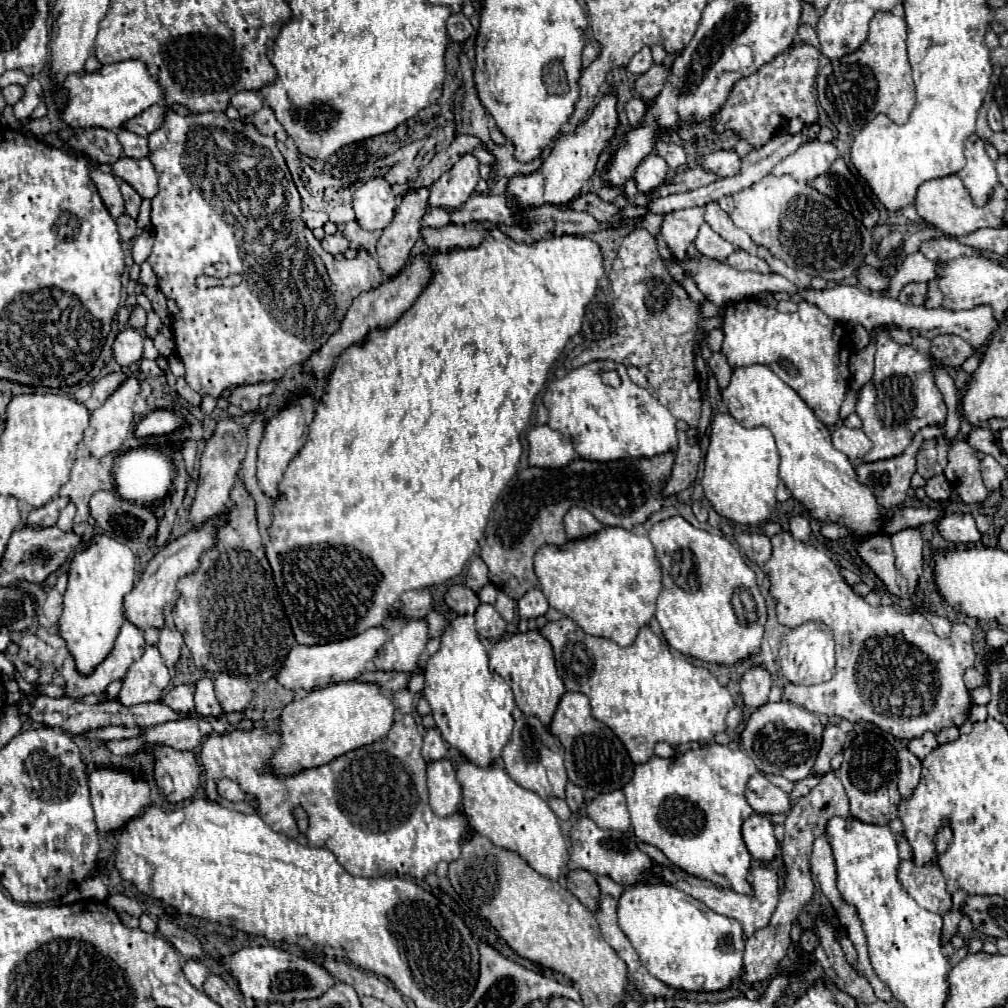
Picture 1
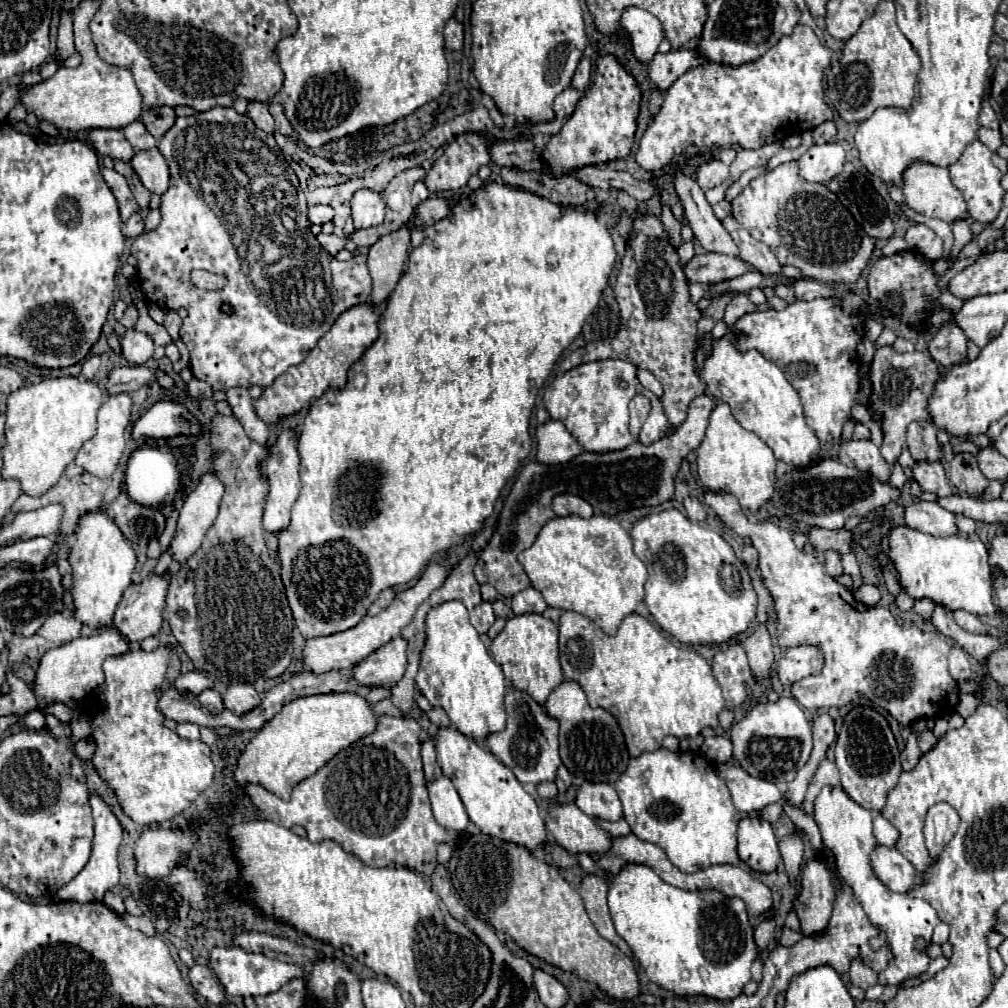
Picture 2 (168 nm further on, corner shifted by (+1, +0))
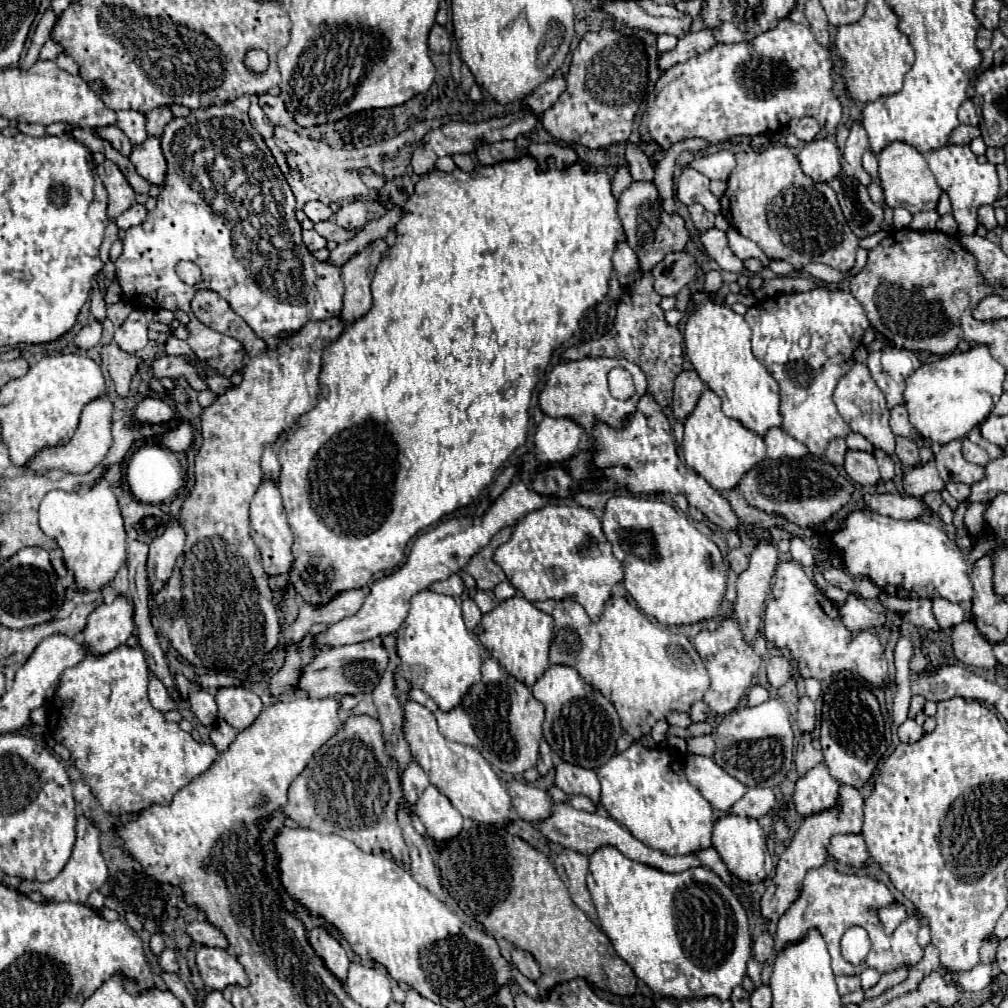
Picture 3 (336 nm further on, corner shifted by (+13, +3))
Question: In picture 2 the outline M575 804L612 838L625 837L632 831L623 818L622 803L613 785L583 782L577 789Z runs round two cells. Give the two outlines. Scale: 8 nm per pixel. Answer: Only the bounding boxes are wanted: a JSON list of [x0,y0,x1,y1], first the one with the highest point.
[[576,782,623,822],[594,818,632,838]]

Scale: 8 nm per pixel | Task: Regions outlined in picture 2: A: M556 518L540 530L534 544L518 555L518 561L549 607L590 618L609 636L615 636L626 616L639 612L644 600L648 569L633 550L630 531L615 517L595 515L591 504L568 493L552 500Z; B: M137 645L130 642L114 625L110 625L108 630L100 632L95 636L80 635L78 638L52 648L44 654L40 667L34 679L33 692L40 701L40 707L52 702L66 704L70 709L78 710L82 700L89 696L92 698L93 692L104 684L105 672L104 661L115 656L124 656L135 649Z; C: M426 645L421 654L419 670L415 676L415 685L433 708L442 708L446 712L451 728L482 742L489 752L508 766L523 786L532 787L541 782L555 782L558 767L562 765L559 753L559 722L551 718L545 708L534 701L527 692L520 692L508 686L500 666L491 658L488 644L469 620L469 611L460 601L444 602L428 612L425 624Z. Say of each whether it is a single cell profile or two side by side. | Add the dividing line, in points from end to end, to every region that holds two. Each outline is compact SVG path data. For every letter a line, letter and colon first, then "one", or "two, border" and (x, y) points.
A: two, border (593, 515), (587, 518), (579, 515), (556, 517)
B: one
C: two, border (508, 686), (503, 700), (505, 728), (491, 733), (482, 742)

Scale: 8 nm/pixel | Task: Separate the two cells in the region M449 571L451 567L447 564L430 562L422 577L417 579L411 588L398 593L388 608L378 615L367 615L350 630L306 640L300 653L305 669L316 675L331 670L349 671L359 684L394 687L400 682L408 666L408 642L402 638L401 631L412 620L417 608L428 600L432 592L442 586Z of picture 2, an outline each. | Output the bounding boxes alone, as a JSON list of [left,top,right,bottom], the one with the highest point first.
[[300,561,451,675],[350,635,408,687]]

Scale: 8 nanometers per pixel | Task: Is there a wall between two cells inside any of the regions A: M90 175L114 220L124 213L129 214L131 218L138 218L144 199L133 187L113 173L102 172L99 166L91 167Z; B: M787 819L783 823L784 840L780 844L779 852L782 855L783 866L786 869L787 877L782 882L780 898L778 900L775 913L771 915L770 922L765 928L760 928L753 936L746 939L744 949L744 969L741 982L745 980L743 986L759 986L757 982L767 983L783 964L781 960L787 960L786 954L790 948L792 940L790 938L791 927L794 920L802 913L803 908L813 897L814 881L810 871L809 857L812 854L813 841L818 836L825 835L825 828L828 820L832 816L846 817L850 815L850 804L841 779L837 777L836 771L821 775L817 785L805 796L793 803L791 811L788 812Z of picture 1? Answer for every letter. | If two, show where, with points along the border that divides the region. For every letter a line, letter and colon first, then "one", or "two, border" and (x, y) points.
A: two, border (116, 177), (115, 179), (118, 183), (126, 212)
B: one

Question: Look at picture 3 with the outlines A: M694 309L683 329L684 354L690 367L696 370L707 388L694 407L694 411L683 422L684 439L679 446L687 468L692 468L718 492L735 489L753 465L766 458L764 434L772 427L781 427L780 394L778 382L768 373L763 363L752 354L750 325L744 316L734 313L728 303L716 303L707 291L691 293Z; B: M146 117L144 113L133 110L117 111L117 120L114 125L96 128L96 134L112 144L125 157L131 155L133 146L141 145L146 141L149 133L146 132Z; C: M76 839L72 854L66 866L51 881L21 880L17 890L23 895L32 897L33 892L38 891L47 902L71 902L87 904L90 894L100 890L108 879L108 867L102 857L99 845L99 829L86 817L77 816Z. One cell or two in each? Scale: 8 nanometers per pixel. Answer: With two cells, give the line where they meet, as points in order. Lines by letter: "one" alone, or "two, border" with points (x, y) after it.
A: two, border (707, 388), (720, 399), (720, 408), (723, 412), (739, 420), (762, 436)
B: two, border (114, 124), (125, 134), (132, 146)
C: one

